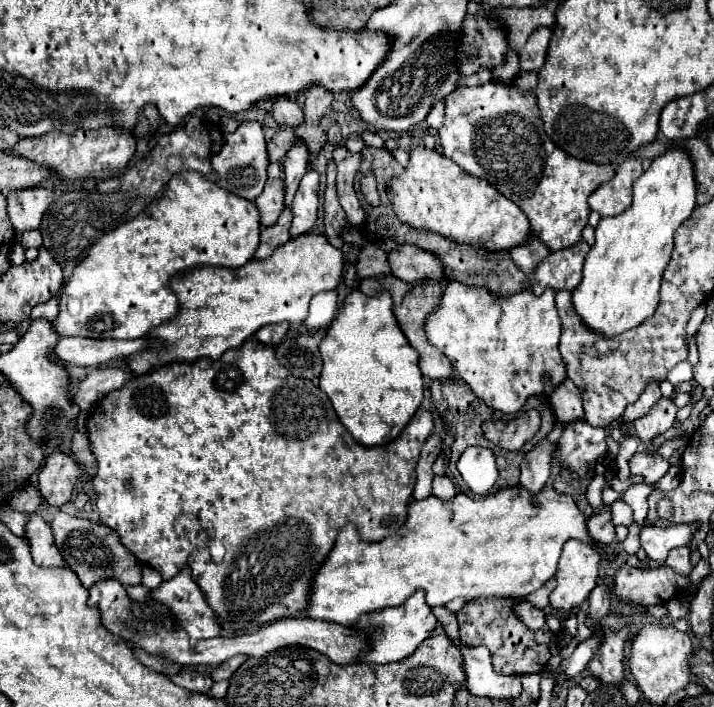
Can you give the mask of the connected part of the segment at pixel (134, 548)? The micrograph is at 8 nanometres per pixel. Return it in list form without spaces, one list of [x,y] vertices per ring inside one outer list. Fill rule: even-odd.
[[[251,337],[247,339],[247,343],[243,343],[243,347],[227,351],[225,355],[231,355],[231,359],[221,357],[217,361],[199,359],[193,363],[169,363],[151,373],[133,377],[131,383],[127,383],[123,389],[111,391],[107,397],[99,401],[99,407],[87,421],[87,429],[89,429],[93,455],[99,463],[99,471],[93,479],[99,521],[115,529],[121,537],[121,543],[131,553],[135,553],[135,557],[141,563],[155,567],[163,579],[171,579],[181,569],[189,567],[195,583],[205,593],[207,603],[219,615],[221,627],[229,633],[241,635],[247,631],[255,631],[279,617],[291,617],[303,611],[303,599],[307,599],[307,583],[311,583],[311,575],[315,575],[315,567],[319,567],[323,557],[327,557],[327,551],[331,551],[331,543],[335,541],[339,527],[347,523],[355,523],[357,531],[361,533],[361,539],[367,543],[383,541],[385,537],[391,537],[403,527],[403,523],[407,521],[407,507],[411,503],[411,493],[415,485],[415,465],[423,443],[433,431],[433,417],[429,411],[419,409],[411,419],[411,423],[403,429],[403,433],[393,443],[383,447],[363,447],[343,427],[343,423],[339,421],[337,413],[331,407],[329,397],[311,381],[297,379],[285,367],[281,367],[275,359],[275,349],[271,345],[259,343],[255,337]],[[303,525],[307,527],[309,533],[307,545],[303,545]],[[211,539],[221,539],[221,543],[225,545],[227,565],[209,565]]]

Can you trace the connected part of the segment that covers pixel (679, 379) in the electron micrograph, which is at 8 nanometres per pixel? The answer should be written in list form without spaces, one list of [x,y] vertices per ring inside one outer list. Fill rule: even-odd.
[[[685,360],[679,364],[677,364],[675,367],[673,367],[671,370],[669,370],[667,379],[674,386],[678,385],[679,383],[685,382],[687,380],[689,381],[690,380],[690,369],[688,369],[688,368],[691,368],[691,380],[693,380],[692,365],[690,364],[690,362],[688,360]],[[685,373],[686,373],[686,380],[685,380]]]

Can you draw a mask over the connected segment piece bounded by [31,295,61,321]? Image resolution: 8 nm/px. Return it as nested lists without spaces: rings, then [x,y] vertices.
[[[55,295],[51,301],[47,301],[47,303],[43,303],[43,305],[37,305],[35,307],[35,311],[31,313],[31,319],[35,319],[35,317],[45,317],[45,319],[49,319],[49,321],[55,321],[57,319],[57,315],[59,315],[59,295]]]

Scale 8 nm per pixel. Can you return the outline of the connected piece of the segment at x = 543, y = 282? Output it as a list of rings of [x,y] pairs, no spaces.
[[[581,239],[573,247],[559,249],[551,253],[537,269],[535,269],[535,283],[533,293],[541,295],[547,287],[549,289],[567,289],[573,291],[581,281],[581,267],[585,255],[589,253],[589,245]]]

